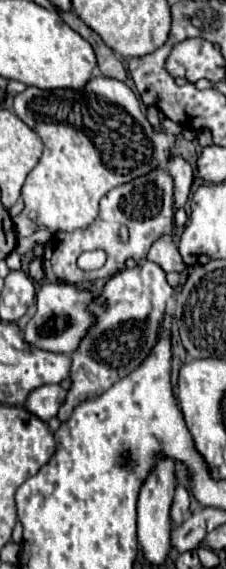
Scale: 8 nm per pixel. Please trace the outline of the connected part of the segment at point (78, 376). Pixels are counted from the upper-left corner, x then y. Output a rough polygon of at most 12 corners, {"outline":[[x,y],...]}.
{"outline":[[139,258],[107,280],[71,354],[57,418],[97,398],[155,346],[173,294]]}

